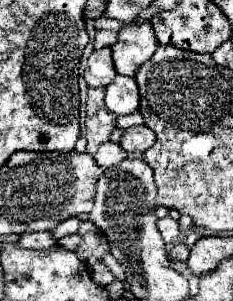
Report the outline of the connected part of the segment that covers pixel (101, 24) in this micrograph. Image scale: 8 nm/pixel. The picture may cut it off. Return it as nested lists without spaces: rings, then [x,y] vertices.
[[[101,17],[95,20],[94,26],[97,30],[113,30],[118,32],[118,30],[124,26],[124,23],[118,22],[114,19]]]

